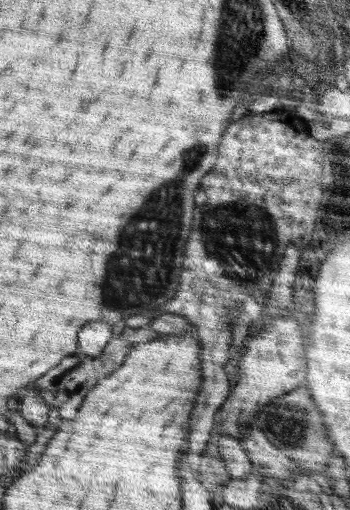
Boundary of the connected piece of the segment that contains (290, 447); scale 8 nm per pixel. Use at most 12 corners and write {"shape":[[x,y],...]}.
{"shape":[[307,388],[273,399],[257,422],[306,473],[323,472],[333,442]]}

